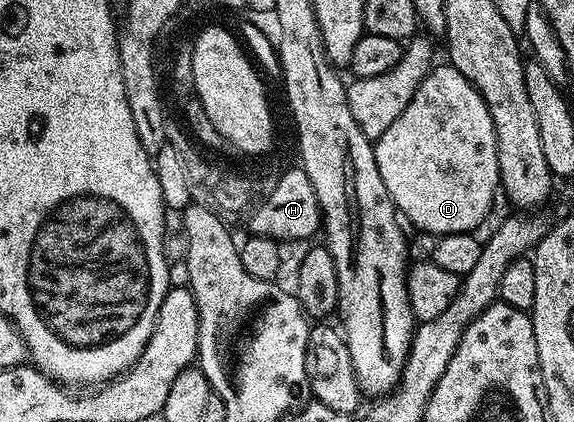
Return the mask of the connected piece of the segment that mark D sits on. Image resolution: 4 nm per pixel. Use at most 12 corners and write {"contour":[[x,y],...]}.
{"contour":[[436,65],[374,139],[404,219],[478,231],[501,190],[493,116]]}

